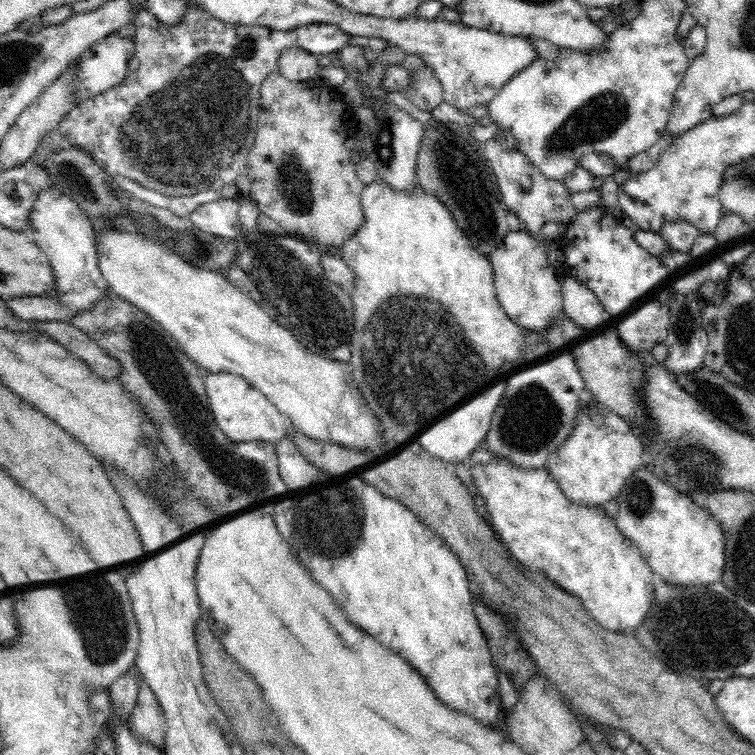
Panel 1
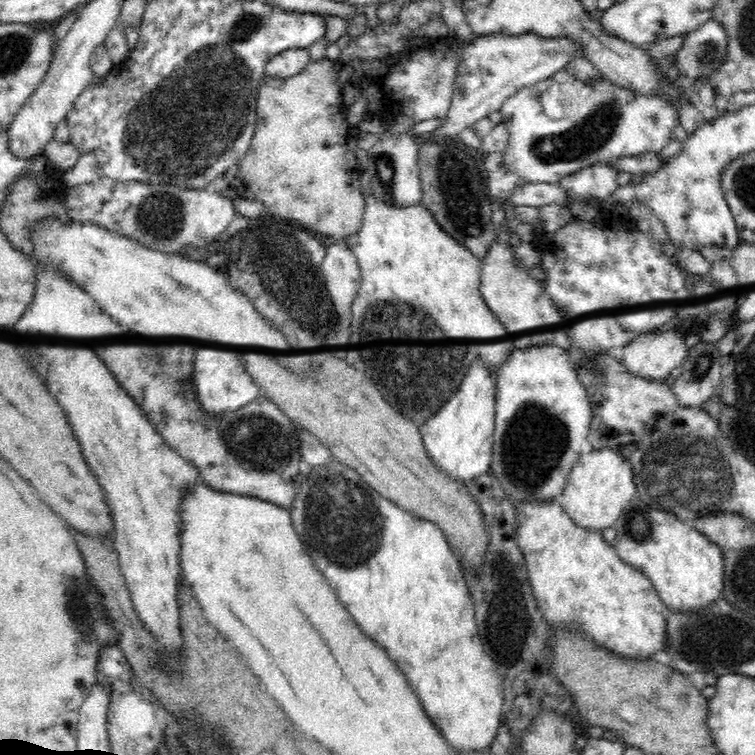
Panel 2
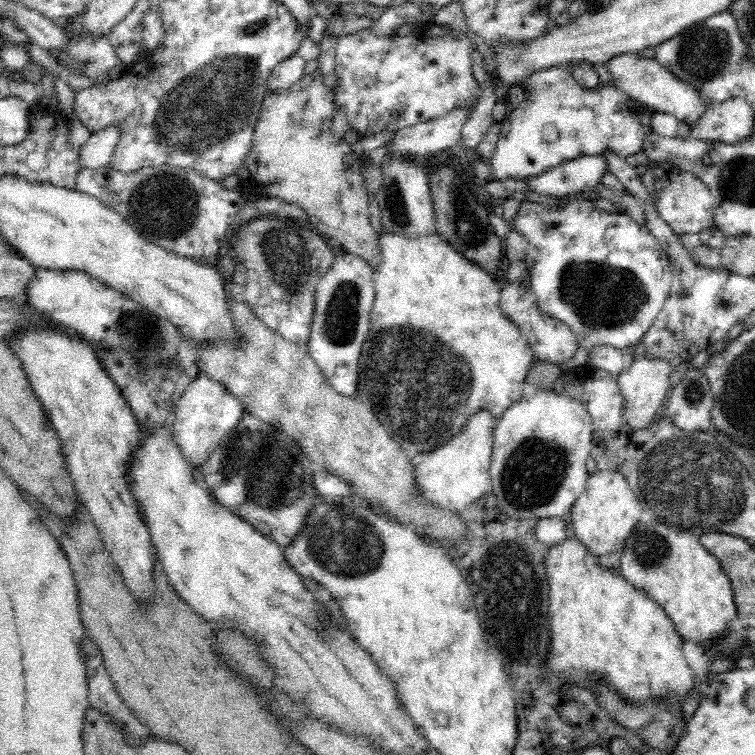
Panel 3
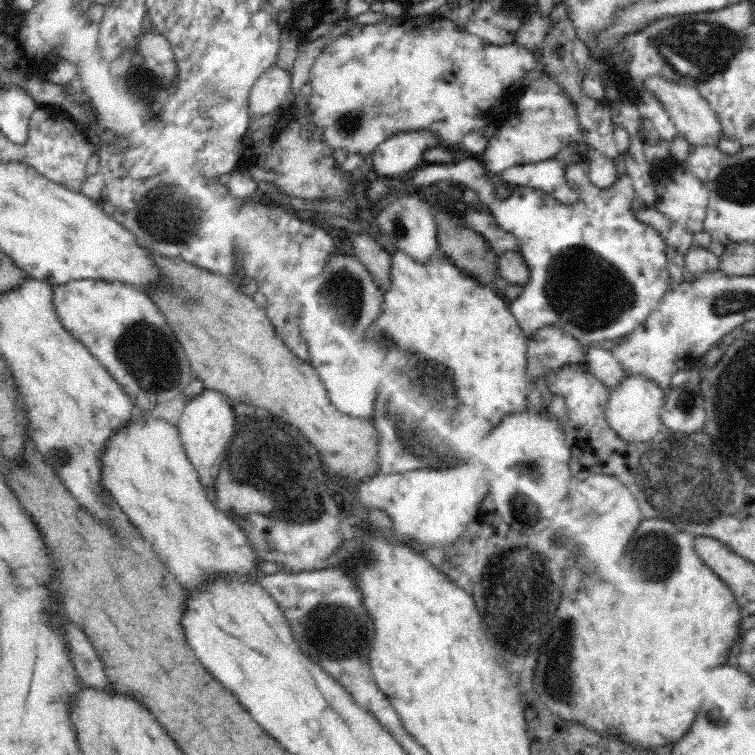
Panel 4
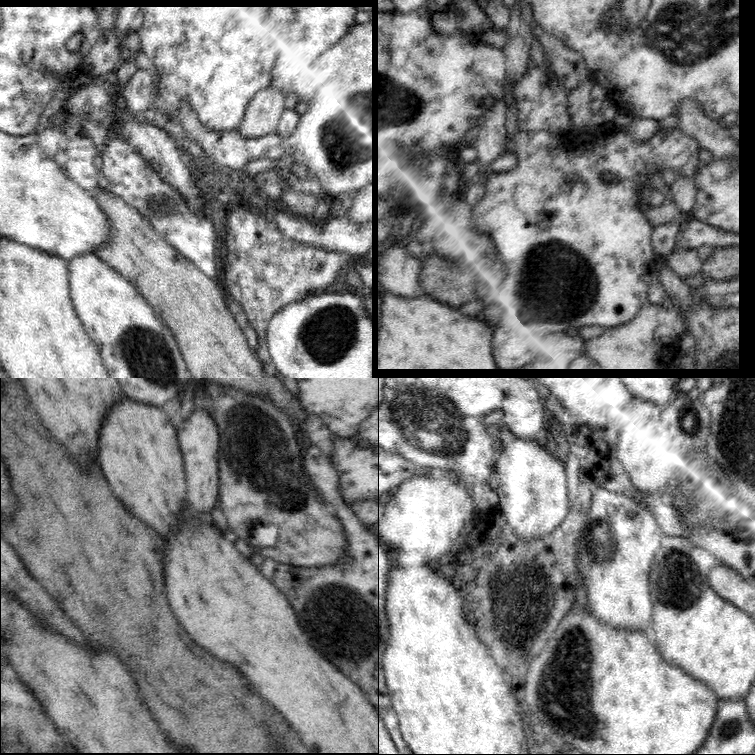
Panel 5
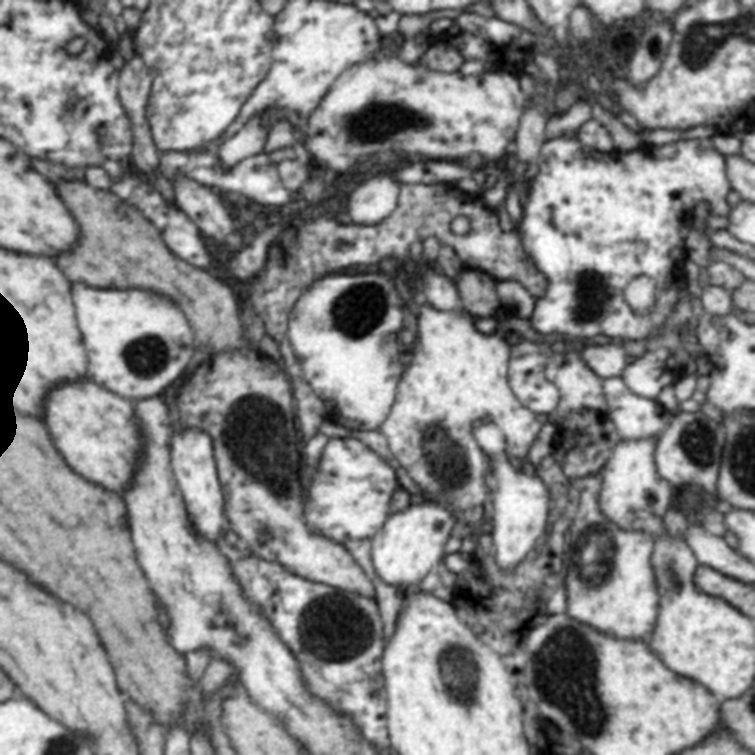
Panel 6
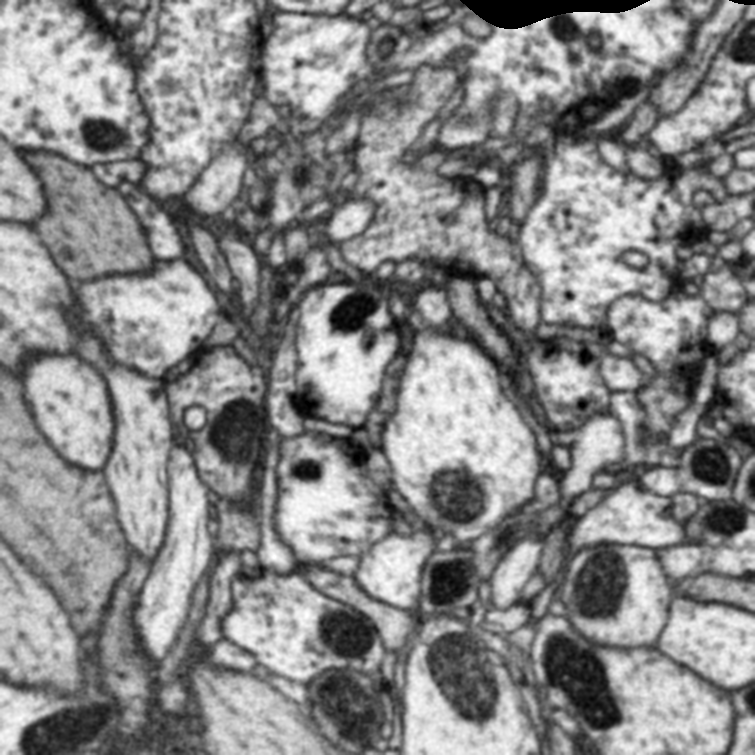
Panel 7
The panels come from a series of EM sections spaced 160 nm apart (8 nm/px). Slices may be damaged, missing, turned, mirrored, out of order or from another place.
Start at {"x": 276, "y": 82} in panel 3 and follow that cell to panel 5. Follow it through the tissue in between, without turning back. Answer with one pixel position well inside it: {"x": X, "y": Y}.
{"x": 264, "y": 112}

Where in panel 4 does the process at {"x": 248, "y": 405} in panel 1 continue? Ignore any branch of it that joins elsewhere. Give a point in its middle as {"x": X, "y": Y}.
{"x": 206, "y": 430}

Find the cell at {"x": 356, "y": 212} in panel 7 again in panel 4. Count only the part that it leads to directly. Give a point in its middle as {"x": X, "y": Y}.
{"x": 401, "y": 155}

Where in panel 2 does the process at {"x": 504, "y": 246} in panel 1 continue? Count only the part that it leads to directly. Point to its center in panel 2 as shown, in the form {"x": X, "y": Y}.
{"x": 511, "y": 291}

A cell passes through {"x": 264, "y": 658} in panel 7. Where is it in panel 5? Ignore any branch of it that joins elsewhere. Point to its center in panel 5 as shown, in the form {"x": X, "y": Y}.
{"x": 343, "y": 613}

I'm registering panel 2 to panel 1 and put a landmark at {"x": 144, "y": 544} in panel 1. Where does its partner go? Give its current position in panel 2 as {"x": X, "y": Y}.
{"x": 129, "y": 515}

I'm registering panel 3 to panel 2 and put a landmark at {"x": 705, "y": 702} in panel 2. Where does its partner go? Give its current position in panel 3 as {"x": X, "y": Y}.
{"x": 705, "y": 704}

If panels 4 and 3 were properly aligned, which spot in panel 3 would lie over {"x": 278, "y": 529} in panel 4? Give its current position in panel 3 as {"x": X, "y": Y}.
{"x": 272, "y": 523}

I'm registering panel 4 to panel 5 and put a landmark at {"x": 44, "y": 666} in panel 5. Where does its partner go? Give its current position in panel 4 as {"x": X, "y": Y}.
{"x": 47, "y": 671}

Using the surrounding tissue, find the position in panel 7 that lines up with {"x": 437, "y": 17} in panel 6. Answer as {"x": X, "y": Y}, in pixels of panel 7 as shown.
{"x": 445, "y": 9}

